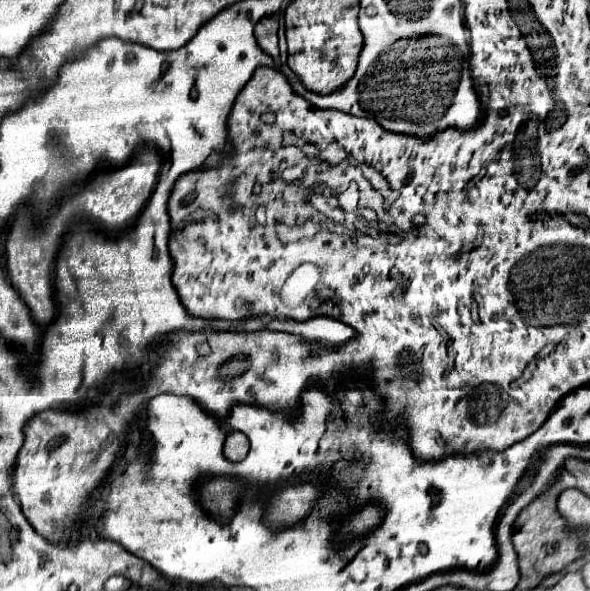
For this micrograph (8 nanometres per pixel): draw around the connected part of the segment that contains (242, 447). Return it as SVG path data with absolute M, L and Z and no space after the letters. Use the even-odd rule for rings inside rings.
M230 432L224 444L224 454L232 462L242 460L246 456L246 436L242 432Z

